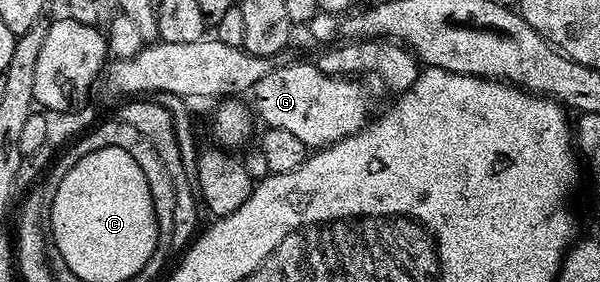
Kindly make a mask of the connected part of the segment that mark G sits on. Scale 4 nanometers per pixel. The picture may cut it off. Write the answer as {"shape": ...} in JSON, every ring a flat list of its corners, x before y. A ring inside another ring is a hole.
{"shape":[[283,62,276,69,272,69,272,73,267,73,266,76,260,77,260,81,256,81,252,92,252,110,261,122,263,119,266,127,284,129,295,137,300,137,307,149,321,149,361,131,371,118,370,95,362,83,365,82,354,77,339,77,337,74,321,71,313,62]]}

